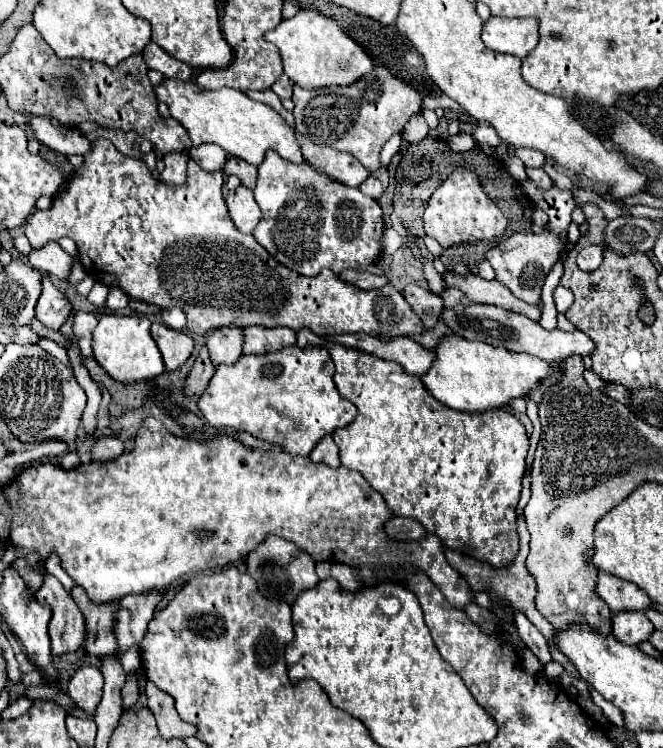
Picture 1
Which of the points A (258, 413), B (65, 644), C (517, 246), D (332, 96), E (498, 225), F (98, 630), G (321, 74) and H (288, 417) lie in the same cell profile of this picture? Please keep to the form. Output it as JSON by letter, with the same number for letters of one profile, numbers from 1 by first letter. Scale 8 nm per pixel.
{"A":1,"B":2,"C":3,"D":4,"E":5,"F":6,"G":7,"H":1}

